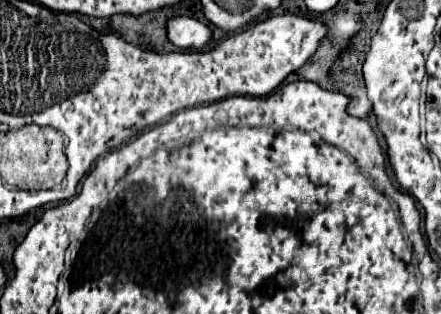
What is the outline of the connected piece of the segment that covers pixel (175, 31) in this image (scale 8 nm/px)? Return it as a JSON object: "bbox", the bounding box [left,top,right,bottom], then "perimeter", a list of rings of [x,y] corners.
{"bbox":[168,16,212,50],"perimeter":[[[178,16],[168,20],[168,40],[178,48],[184,50],[202,48],[210,42],[210,38],[212,38],[212,30],[194,18]]]}

